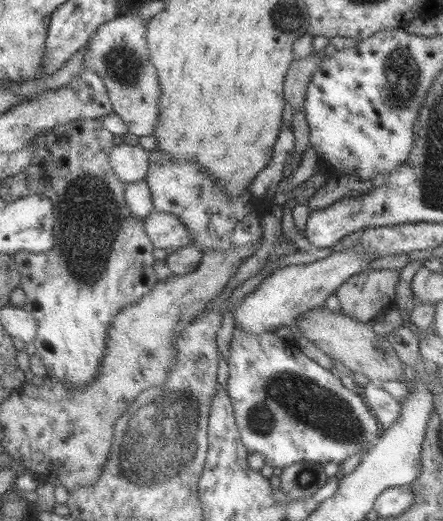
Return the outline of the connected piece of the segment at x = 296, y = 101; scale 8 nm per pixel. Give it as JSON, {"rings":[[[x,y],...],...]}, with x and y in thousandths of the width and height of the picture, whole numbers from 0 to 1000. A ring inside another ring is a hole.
{"rings":[[[700,107],[682,115],[668,115],[655,131],[643,157],[643,192],[661,205],[664,215],[684,207],[686,184],[693,179],[695,163],[713,138],[722,138],[731,115],[740,107],[722,111]]]}

